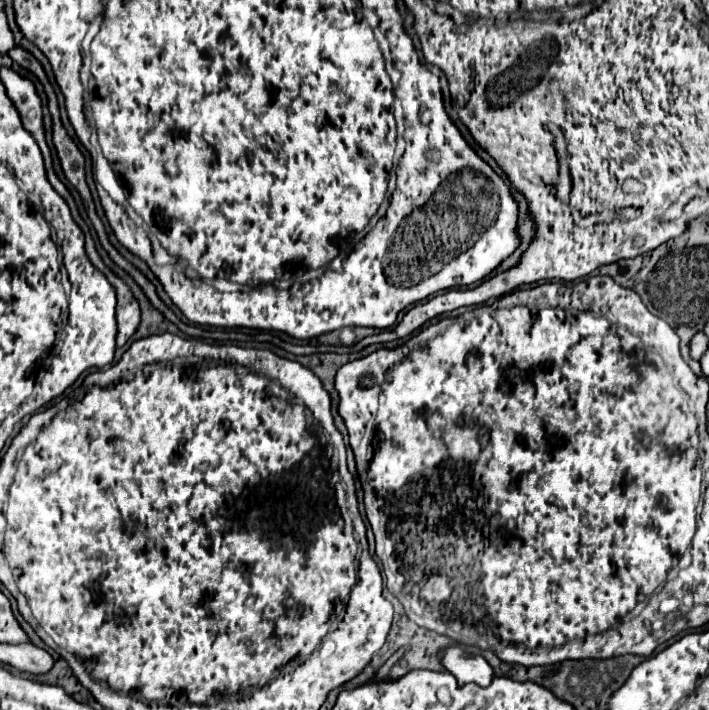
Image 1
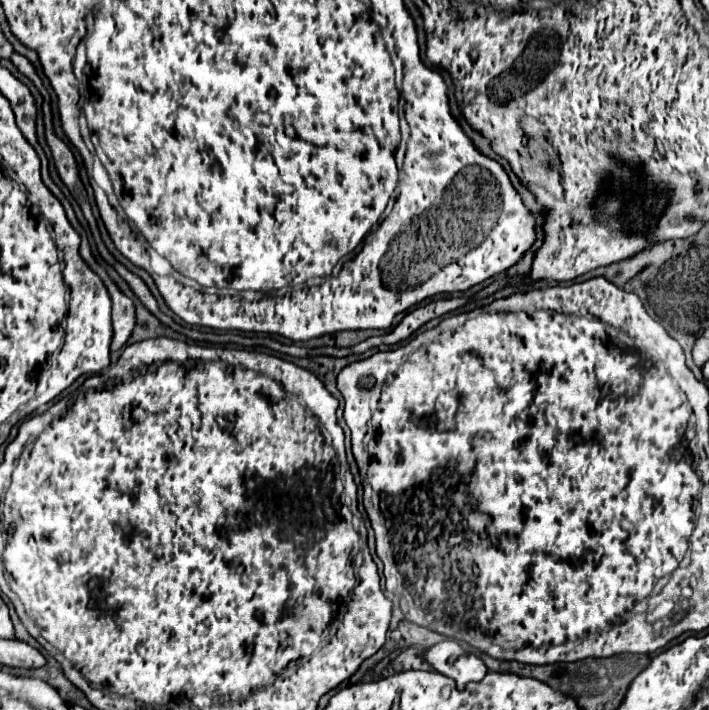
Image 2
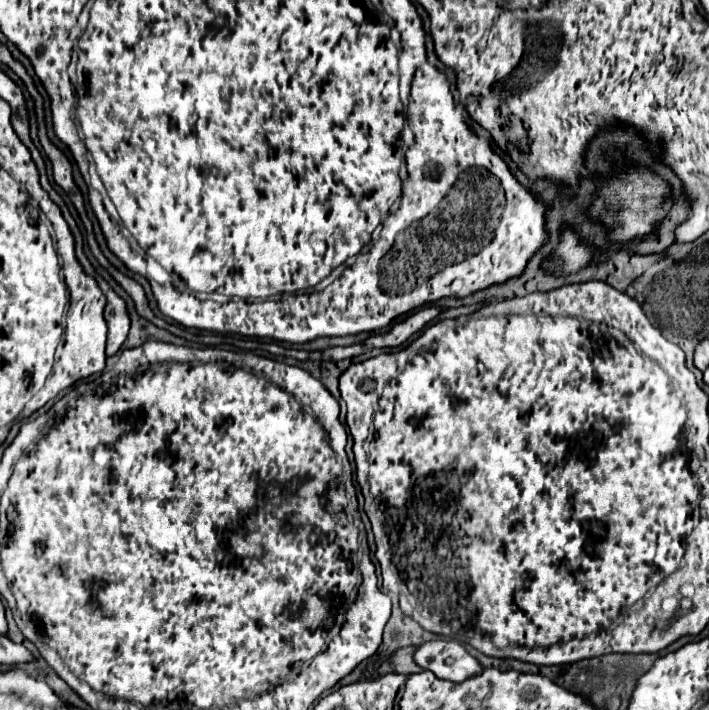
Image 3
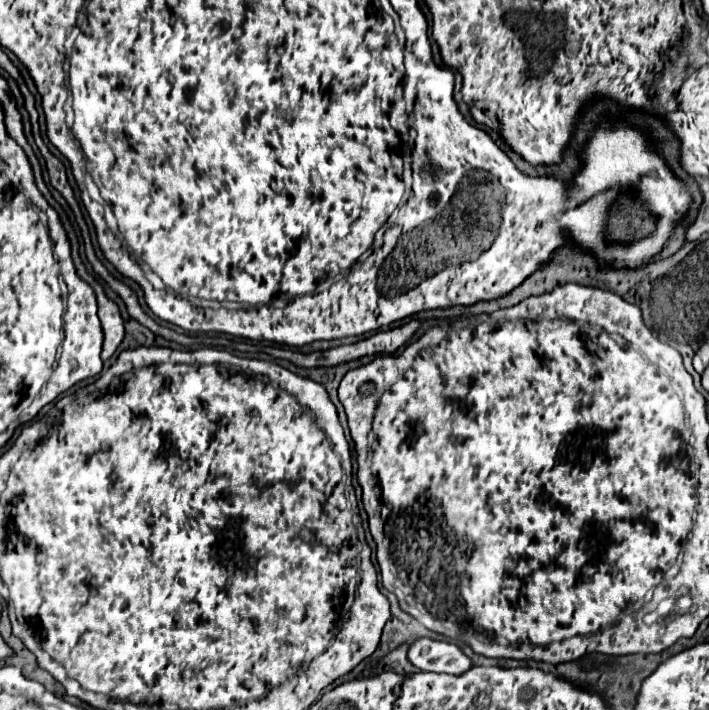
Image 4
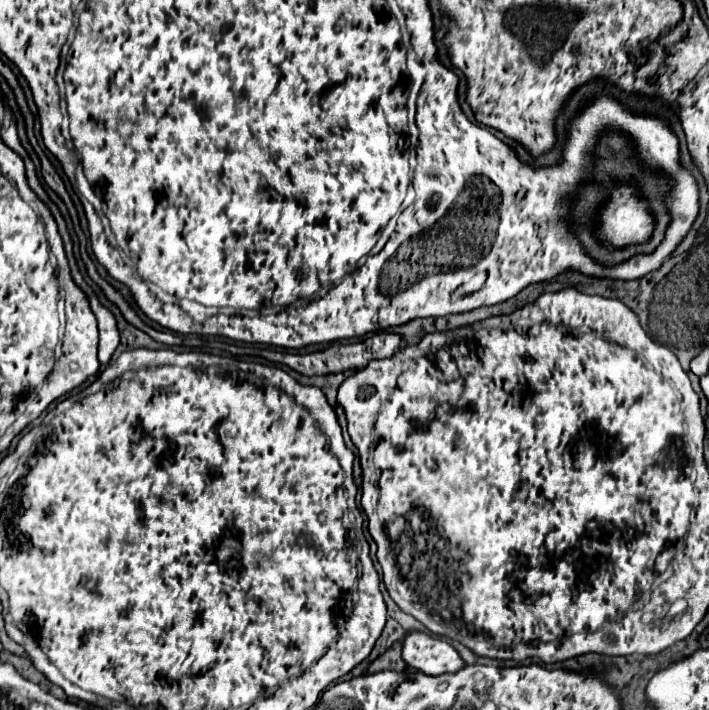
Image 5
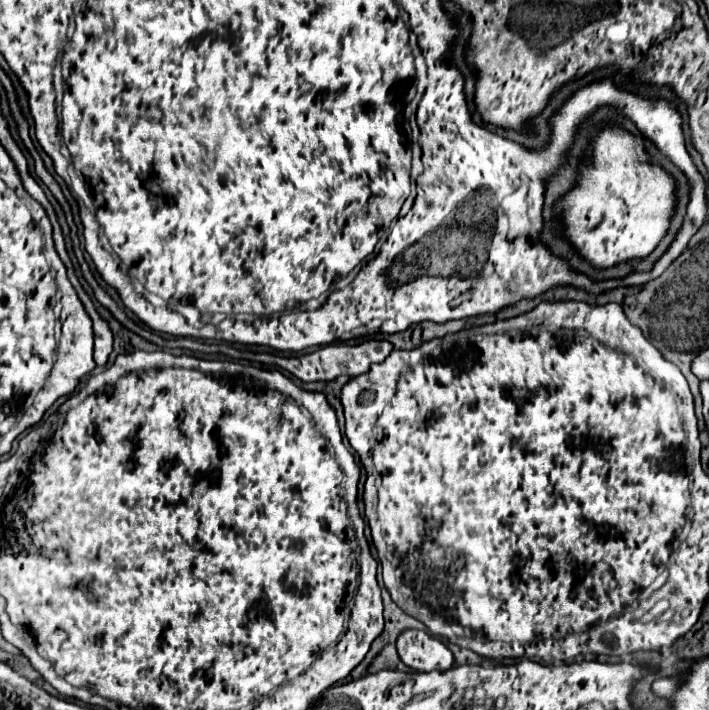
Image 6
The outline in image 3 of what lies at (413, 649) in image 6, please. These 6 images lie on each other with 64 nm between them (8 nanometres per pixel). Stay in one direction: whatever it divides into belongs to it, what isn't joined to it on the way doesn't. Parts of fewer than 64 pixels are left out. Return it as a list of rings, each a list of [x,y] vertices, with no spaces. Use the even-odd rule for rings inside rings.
[[[434,640],[420,644],[414,652],[414,662],[420,668],[452,682],[462,682],[482,670],[476,658],[472,658],[456,640]]]

